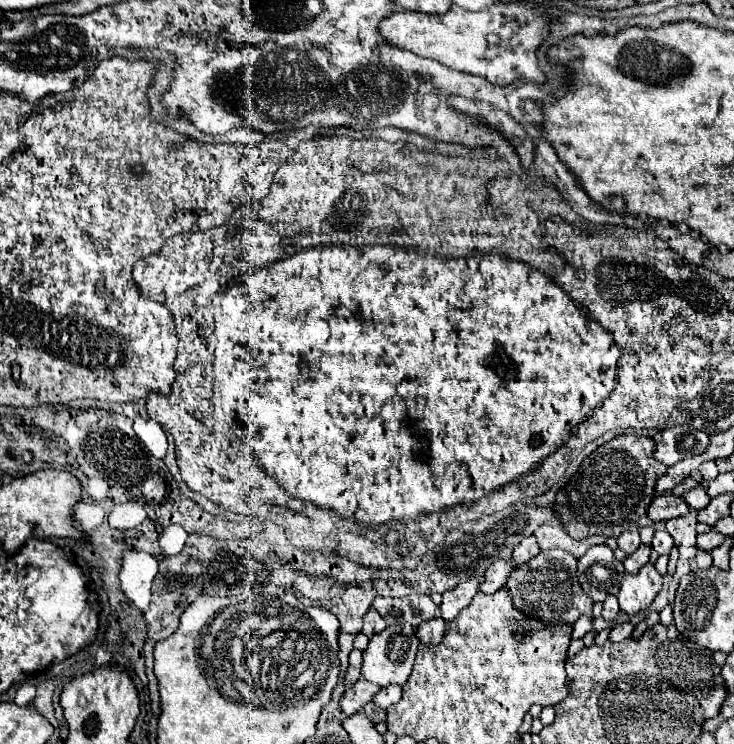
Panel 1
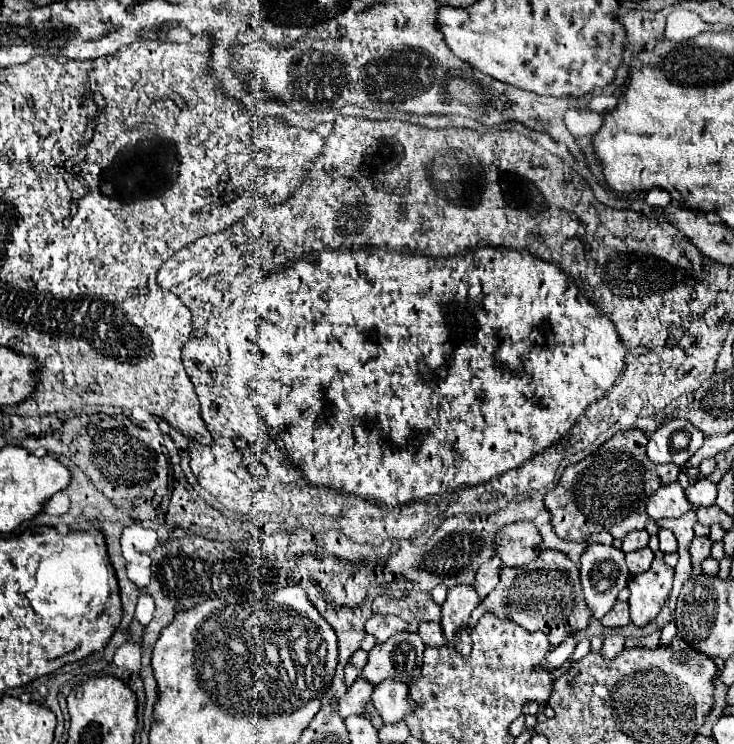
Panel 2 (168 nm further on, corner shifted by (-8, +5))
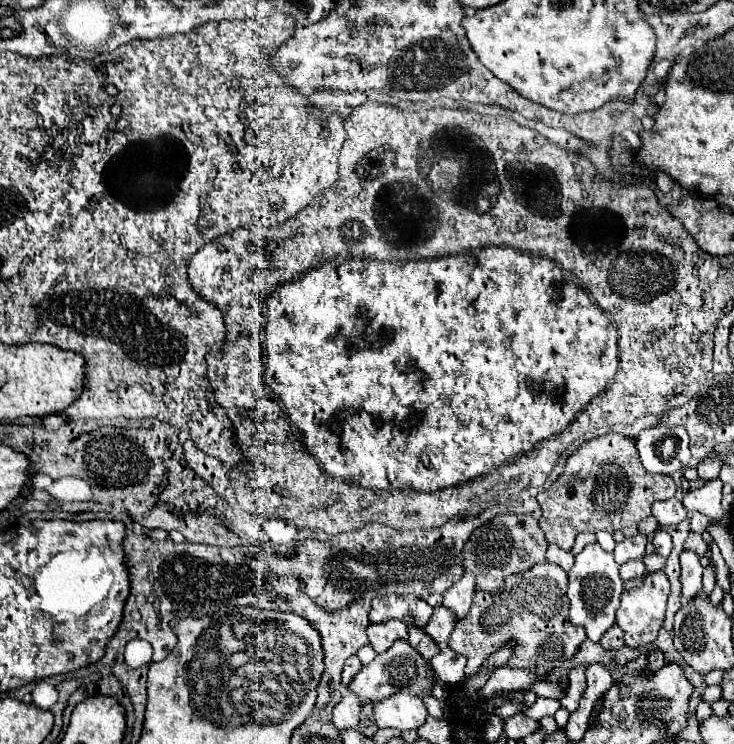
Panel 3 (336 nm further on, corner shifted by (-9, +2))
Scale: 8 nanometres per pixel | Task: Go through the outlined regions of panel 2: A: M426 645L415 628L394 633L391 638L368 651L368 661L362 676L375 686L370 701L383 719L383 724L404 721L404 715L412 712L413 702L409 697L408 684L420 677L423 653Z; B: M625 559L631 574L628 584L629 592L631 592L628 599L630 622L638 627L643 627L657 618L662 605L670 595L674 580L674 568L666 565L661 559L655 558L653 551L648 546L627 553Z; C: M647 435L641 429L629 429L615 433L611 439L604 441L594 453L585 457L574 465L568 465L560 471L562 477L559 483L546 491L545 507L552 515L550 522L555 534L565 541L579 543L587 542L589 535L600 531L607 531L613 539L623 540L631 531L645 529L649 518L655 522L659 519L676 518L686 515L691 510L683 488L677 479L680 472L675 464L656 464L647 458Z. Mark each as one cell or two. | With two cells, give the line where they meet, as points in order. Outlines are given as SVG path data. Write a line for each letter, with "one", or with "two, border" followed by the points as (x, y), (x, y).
A: two, border (407, 684), (396, 678), (387, 678), (375, 686)
B: two, border (654, 557), (651, 564), (644, 571), (631, 574)
C: two, border (676, 481), (674, 480), (669, 484), (661, 486), (645, 502), (646, 513), (650, 517)

